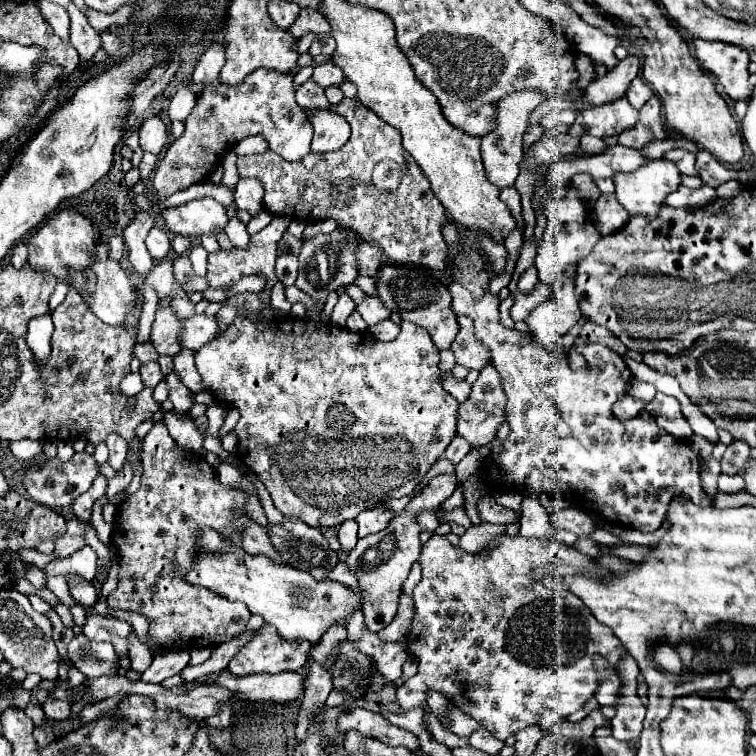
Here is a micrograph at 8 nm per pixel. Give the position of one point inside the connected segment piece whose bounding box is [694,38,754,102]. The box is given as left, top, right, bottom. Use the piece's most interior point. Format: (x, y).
(727, 64)

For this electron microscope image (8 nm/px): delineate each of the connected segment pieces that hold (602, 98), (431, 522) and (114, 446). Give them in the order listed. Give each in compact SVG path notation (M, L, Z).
M626 56L606 76L590 82L586 86L584 96L592 104L614 102L614 100L622 98L628 92L628 86L638 76L638 72L640 72L640 58Z
M420 512L420 516L416 516L416 522L422 528L422 532L432 532L438 528L436 512Z
M110 434L110 436L106 438L106 446L108 446L108 450L110 450L108 464L110 464L116 472L122 470L122 464L124 464L124 460L126 460L126 446L128 446L128 442L122 440L122 436L118 436L118 434Z

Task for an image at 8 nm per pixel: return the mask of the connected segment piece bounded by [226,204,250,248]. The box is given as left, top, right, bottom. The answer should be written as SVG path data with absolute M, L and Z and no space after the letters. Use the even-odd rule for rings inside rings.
M236 204L228 206L226 208L228 216L230 216L230 224L226 224L226 236L230 238L230 242L236 246L236 248L246 248L248 246L248 232L246 232L246 226L240 222L240 218L236 216L238 208Z

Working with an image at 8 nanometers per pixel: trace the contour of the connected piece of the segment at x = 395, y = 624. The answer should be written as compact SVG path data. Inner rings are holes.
M408 594L400 596L400 606L398 606L398 614L394 616L394 620L390 622L390 626L386 626L378 636L384 642L402 642L406 640L408 632L410 632L410 624L412 624L412 616L414 616L414 600Z

